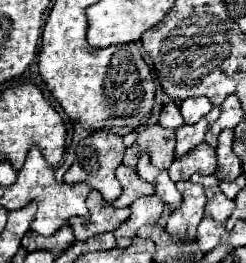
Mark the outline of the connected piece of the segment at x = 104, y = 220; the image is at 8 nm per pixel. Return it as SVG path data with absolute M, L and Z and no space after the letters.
M90 190L86 206L90 210L88 222L80 224L80 228L74 224L74 236L78 240L88 240L100 232L112 232L130 216L130 208L114 208L100 196L98 190Z

